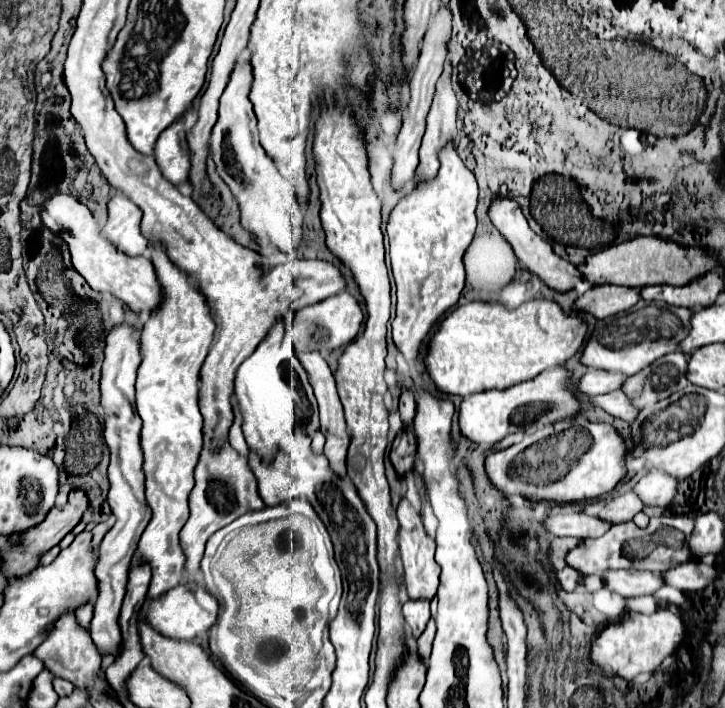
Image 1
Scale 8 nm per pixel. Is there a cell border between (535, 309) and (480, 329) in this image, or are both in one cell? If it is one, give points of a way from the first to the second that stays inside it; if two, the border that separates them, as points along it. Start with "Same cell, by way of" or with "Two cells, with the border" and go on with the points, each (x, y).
Same cell, by way of (509, 327)

